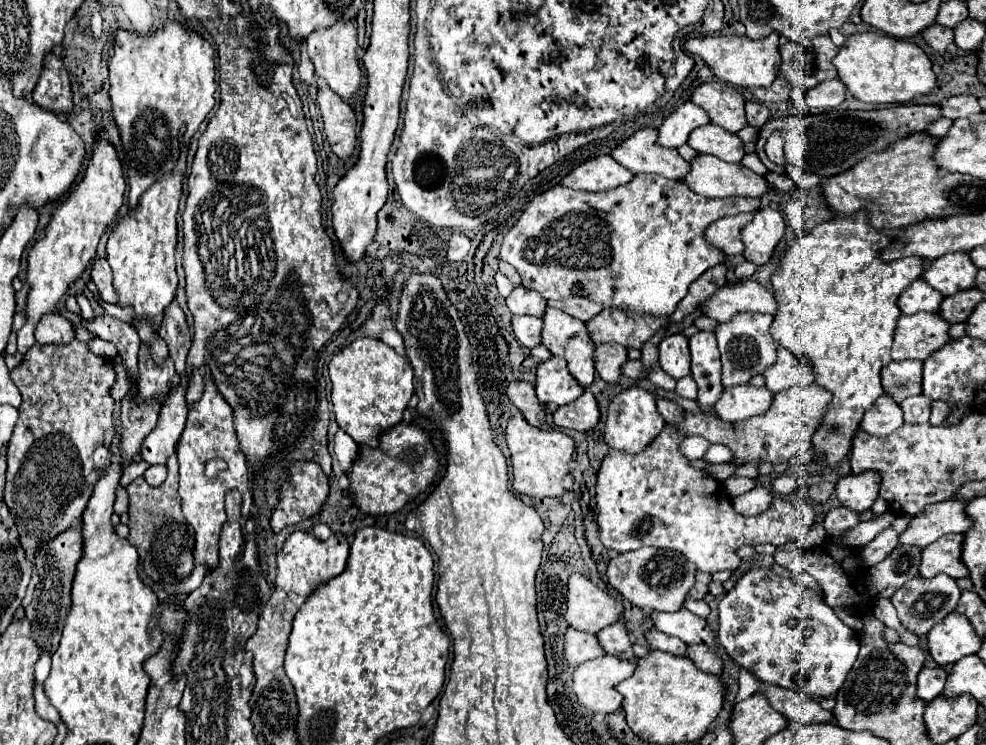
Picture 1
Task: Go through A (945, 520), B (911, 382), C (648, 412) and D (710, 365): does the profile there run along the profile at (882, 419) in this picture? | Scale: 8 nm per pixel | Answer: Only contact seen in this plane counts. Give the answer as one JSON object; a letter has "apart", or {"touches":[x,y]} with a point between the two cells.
{"A":"apart","B":{"touches":[891,396]},"C":"apart","D":"apart"}

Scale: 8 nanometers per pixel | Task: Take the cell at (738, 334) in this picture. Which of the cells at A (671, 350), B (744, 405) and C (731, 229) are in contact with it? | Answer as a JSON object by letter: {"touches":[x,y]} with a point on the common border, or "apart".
{"A":"apart","B":{"touches":[736,384]},"C":"apart"}

